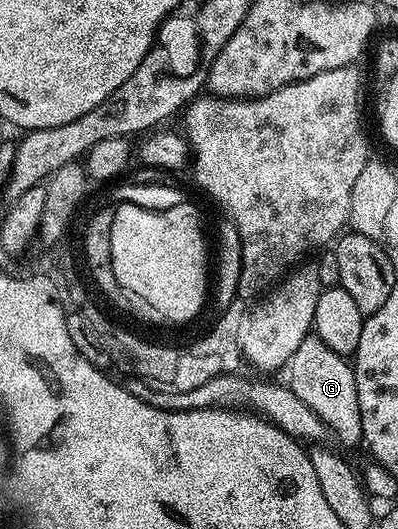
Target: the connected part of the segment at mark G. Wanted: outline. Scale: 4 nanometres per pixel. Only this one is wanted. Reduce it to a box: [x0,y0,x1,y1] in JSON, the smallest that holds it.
[288,336,363,445]

